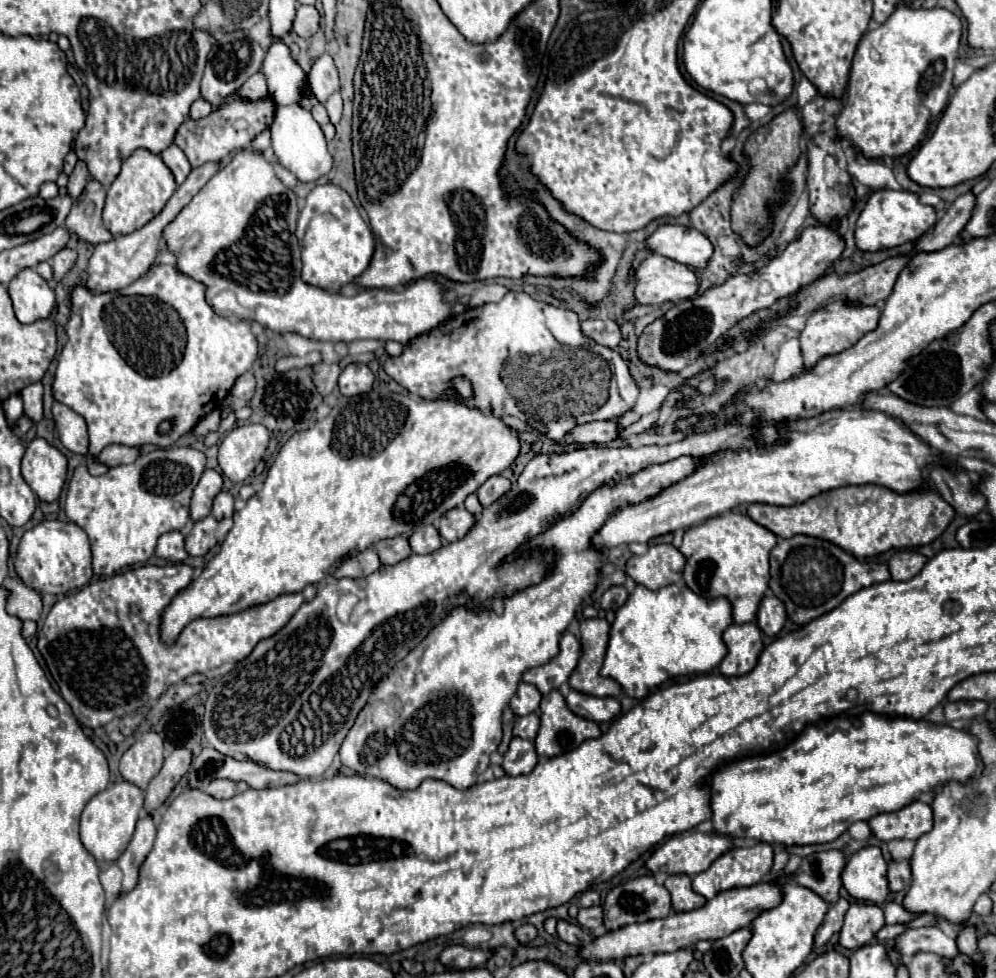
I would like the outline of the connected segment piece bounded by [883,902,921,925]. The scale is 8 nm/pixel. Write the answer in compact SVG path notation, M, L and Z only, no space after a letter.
M888 902L883 909L885 922L888 925L901 924L919 917L921 914L909 913L895 902Z

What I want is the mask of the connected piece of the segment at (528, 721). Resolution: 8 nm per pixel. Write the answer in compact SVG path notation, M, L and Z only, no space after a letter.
M531 713L531 715L525 715L525 717L517 717L515 727L513 727L513 735L533 741L535 735L537 735L537 729L539 729L539 715Z

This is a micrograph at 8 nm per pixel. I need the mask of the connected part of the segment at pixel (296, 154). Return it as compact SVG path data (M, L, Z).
M297 103L289 107L279 107L275 111L275 119L271 125L271 141L273 141L271 145L273 145L275 157L279 159L279 163L303 183L317 181L319 177L329 173L333 165L333 157L327 151L327 141L325 141L325 135L319 123L311 117L309 111L305 111Z

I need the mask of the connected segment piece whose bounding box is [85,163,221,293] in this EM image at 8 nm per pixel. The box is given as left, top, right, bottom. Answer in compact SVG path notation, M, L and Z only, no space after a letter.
M205 163L201 167L195 167L189 177L185 179L185 183L173 193L173 197L167 201L167 205L163 207L163 211L151 219L145 227L129 233L129 235L117 235L113 241L101 243L95 247L93 257L89 259L89 267L87 267L87 281L85 287L91 293L107 293L107 291L119 291L127 285L131 285L133 281L137 281L143 273L149 271L149 267L153 265L155 257L157 257L157 247L161 243L161 231L165 227L165 223L169 223L169 219L173 219L173 215L177 215L177 211L181 211L181 207L185 203L189 203L189 199L221 169L219 163Z

